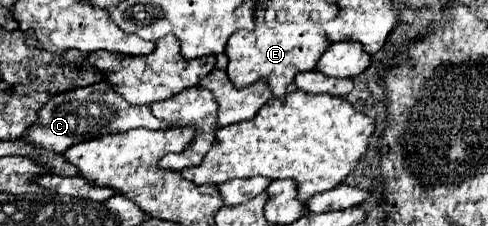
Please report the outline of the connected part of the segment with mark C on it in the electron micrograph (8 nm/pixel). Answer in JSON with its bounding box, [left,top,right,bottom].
[22,82,172,154]

